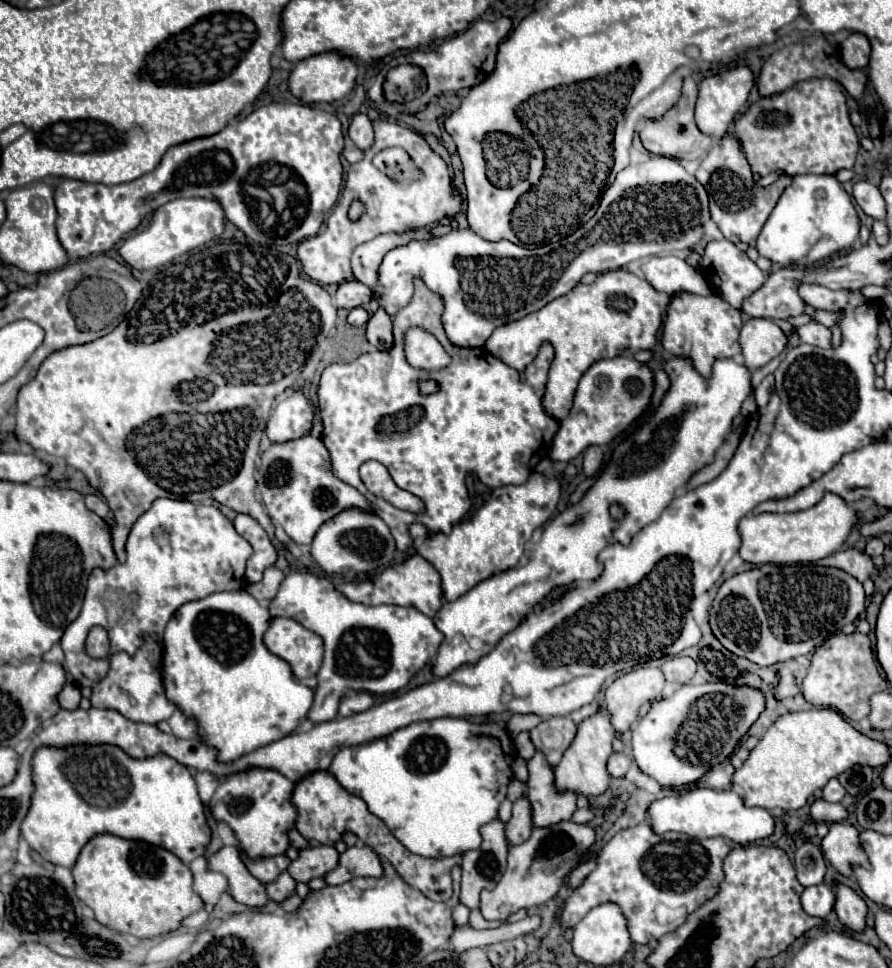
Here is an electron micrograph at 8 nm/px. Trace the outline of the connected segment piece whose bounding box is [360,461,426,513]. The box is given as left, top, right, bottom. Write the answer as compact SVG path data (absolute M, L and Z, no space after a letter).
M366 461L360 467L360 477L362 477L362 483L366 485L366 489L370 493L374 493L376 497L386 499L394 507L410 511L410 513L424 513L426 511L424 501L420 497L416 497L416 495L400 489L392 481L390 473L386 471L386 467L382 463L378 463L378 461Z

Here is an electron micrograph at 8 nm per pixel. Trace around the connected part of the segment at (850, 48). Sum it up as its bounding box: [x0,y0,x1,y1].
[840,33,870,69]

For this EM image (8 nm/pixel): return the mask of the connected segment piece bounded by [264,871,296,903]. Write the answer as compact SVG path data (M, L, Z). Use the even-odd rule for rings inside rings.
M282 871L272 883L264 883L266 887L266 895L270 899L274 899L276 903L280 903L282 899L286 899L286 895L290 895L290 891L294 891L294 879L290 877L288 871Z

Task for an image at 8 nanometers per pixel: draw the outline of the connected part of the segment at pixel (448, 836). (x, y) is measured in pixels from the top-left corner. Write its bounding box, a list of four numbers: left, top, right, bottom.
[328,717,516,857]

